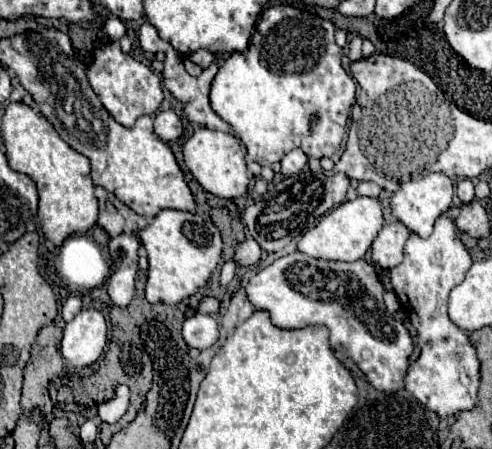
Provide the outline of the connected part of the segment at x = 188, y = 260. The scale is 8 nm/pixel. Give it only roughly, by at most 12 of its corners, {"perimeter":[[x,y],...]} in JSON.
{"perimeter":[[162,210],[140,240],[146,300],[178,304],[222,262],[212,220]]}

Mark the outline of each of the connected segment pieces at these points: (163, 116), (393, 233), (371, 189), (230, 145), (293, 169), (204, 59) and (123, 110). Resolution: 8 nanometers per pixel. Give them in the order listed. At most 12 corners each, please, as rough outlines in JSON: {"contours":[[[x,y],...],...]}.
{"contours":[[[172,110],[156,114],[154,128],[164,142],[182,136],[182,122]],[[402,222],[380,230],[372,260],[382,268],[402,262],[412,232]],[[358,182],[358,196],[378,198],[380,186],[374,182]],[[196,128],[184,164],[204,190],[240,198],[246,150],[232,132]],[[292,150],[282,158],[282,174],[302,172],[308,158],[302,150]],[[196,50],[186,58],[198,64],[208,68],[214,60],[208,50]],[[120,40],[94,50],[88,82],[118,124],[156,114],[160,78]]]}

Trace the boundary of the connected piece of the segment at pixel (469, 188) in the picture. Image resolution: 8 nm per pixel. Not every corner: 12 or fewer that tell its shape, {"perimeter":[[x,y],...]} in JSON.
{"perimeter":[[460,180],[456,194],[462,204],[474,200],[474,182]]}

